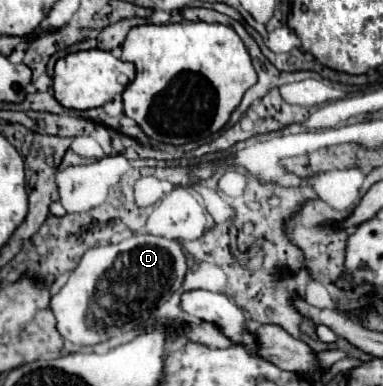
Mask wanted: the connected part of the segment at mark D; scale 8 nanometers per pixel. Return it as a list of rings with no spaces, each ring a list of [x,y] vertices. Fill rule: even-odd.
[[[153,234],[131,236],[119,244],[97,246],[83,254],[67,284],[51,298],[49,308],[63,340],[77,346],[95,346],[149,320],[161,300],[181,288],[187,256],[177,240]]]

